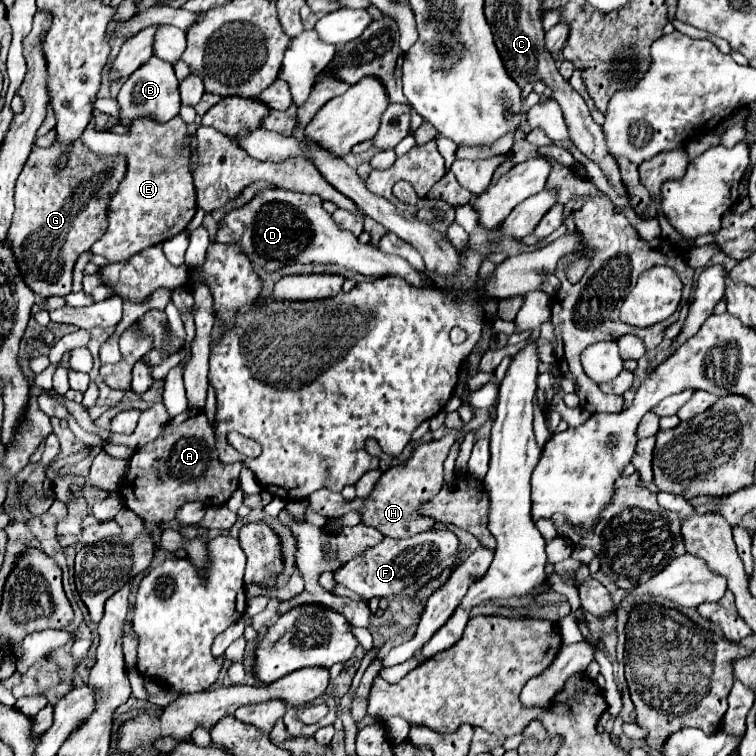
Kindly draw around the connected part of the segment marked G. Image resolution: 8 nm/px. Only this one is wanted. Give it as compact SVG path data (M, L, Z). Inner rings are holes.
M74 140L72 144L52 144L50 148L32 146L32 152L24 164L16 180L16 210L12 216L12 226L8 230L8 242L12 244L16 262L24 276L24 282L40 296L66 296L72 292L72 272L78 256L88 252L100 236L104 236L104 228L108 228L108 198L120 186L120 180L126 172L124 156L96 156L82 142ZM60 156L68 156L68 164L64 168L56 168L56 160Z

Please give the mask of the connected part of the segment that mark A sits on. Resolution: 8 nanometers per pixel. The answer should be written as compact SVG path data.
M188 408L186 412L178 414L174 422L168 422L160 436L142 448L138 448L130 458L130 476L134 478L130 482L130 492L122 492L118 488L118 494L128 510L144 518L146 522L170 522L176 516L176 510L186 502L202 502L204 506L222 506L230 498L230 494L238 488L238 474L242 470L242 464L230 464L224 466L218 462L218 452L214 448L214 432L206 418L204 410Z

